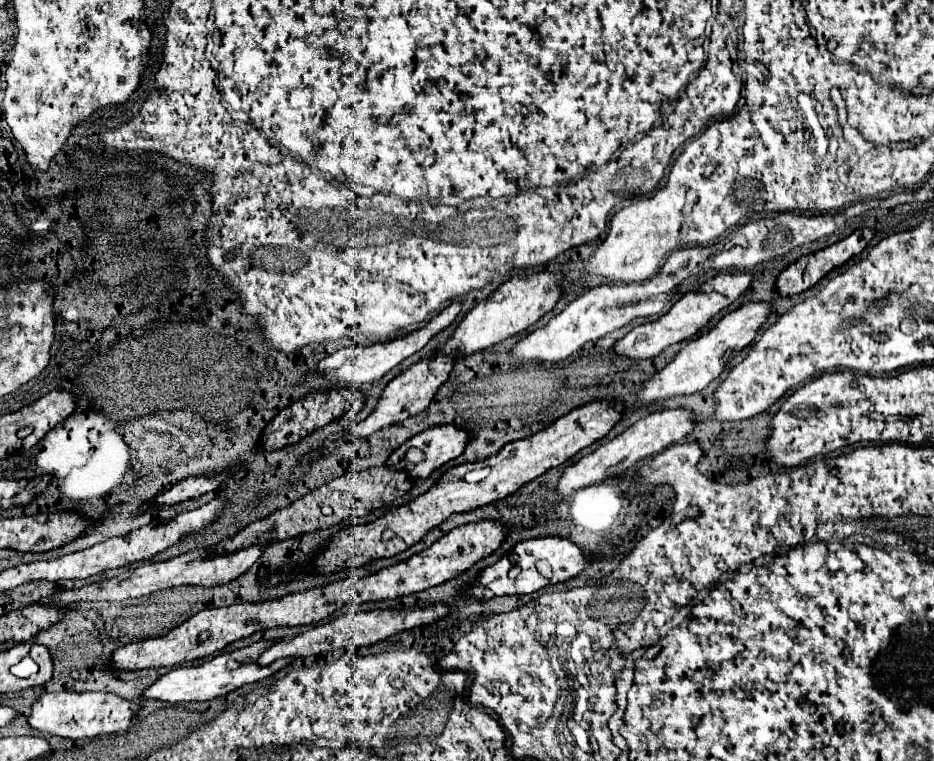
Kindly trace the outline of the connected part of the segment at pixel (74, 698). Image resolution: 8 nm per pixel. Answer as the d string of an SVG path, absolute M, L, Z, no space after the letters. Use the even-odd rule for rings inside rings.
M44 693L32 705L28 715L28 725L42 733L50 733L64 739L82 739L82 737L98 737L104 733L126 731L130 721L140 707L136 703L128 703L126 699L112 693Z

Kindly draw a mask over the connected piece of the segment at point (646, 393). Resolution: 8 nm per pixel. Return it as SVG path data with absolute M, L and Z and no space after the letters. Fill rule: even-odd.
M746 303L736 311L726 313L710 331L702 333L694 341L690 341L672 363L668 363L660 373L656 373L648 383L644 383L644 389L638 393L638 403L654 403L668 399L672 395L688 395L704 389L710 381L714 381L724 367L742 351L746 349L760 327L766 323L766 319L772 313L772 305L768 303Z

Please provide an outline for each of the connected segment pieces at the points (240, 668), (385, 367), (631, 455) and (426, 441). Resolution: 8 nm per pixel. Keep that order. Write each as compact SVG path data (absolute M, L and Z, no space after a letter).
M260 641L260 643L254 643L250 647L244 647L244 649L238 649L238 651L230 651L230 653L220 653L218 657L198 665L198 667L176 667L172 669L170 673L162 675L158 681L154 681L150 687L146 687L142 691L142 699L154 699L154 701L164 701L164 703L172 703L172 705L178 705L178 703L190 703L190 701L208 701L208 699L214 699L214 697L220 697L220 695L226 695L242 685L248 685L248 683L254 683L254 681L260 681L260 679L266 679L270 677L274 671L282 669L284 665L292 663L294 659L278 659L274 661L272 665L268 667L260 667L258 665L258 657L260 653L270 647L274 641Z
M452 303L450 307L446 307L442 313L438 313L428 325L408 333L408 335L402 335L398 339L392 339L392 341L386 341L386 343L374 343L370 347L350 347L350 349L342 349L342 351L336 351L334 355L326 357L320 361L318 365L318 373L324 375L332 385L336 383L342 383L342 385L358 385L358 383L372 383L372 381L378 381L382 379L392 367L396 367L398 363L402 363L406 357L414 355L416 351L420 351L434 335L438 335L440 331L444 331L460 313L462 309L462 303Z
M668 409L668 411L660 411L660 413L650 413L648 417L640 419L630 429L626 429L622 435L604 443L594 453L582 457L576 465L570 465L558 481L558 489L556 489L558 497L568 497L586 485L594 485L606 477L618 475L630 467L634 467L640 459L656 455L656 453L664 451L668 445L686 439L694 431L694 425L696 425L696 415L688 409Z
M434 425L422 433L418 433L416 437L410 439L408 447L400 447L394 457L390 457L388 465L394 463L396 469L406 469L406 461L404 461L404 453L410 447L416 447L420 451L424 451L424 461L412 465L408 463L408 471L412 479L422 479L428 477L434 469L438 469L440 465L460 457L464 453L464 447L470 441L470 433L464 427L458 425Z

